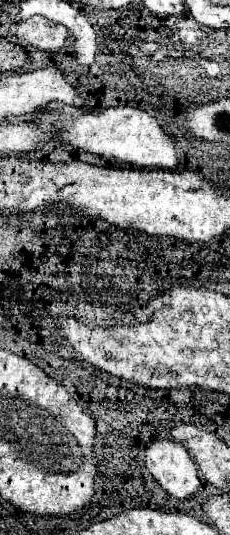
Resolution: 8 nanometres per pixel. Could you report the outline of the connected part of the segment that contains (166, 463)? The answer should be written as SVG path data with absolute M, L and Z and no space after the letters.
M155 439L145 447L145 467L155 481L173 497L185 499L201 487L197 465L183 445Z

